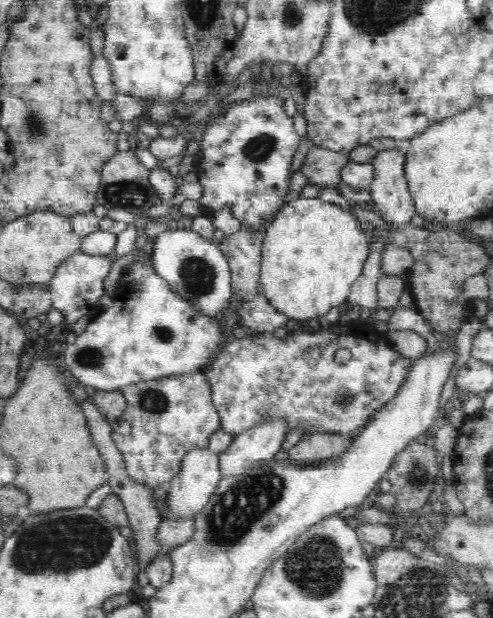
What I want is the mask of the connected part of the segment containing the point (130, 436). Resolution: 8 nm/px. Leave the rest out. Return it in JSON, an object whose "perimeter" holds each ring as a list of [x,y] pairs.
{"perimeter":[[[196,369],[195,372],[179,373],[178,376],[162,376],[156,378],[156,380],[144,380],[144,382],[136,382],[136,384],[128,384],[121,389],[122,394],[126,397],[126,410],[112,422],[111,427],[111,437],[115,442],[116,448],[120,451],[120,455],[124,458],[124,465],[126,465],[126,473],[128,477],[134,481],[136,484],[146,485],[146,487],[152,488],[154,490],[159,485],[169,484],[176,475],[179,474],[182,466],[182,461],[185,456],[193,451],[195,448],[207,448],[209,436],[221,428],[221,419],[217,413],[217,408],[211,399],[211,386],[209,386],[208,376],[205,375],[204,371]]]}

